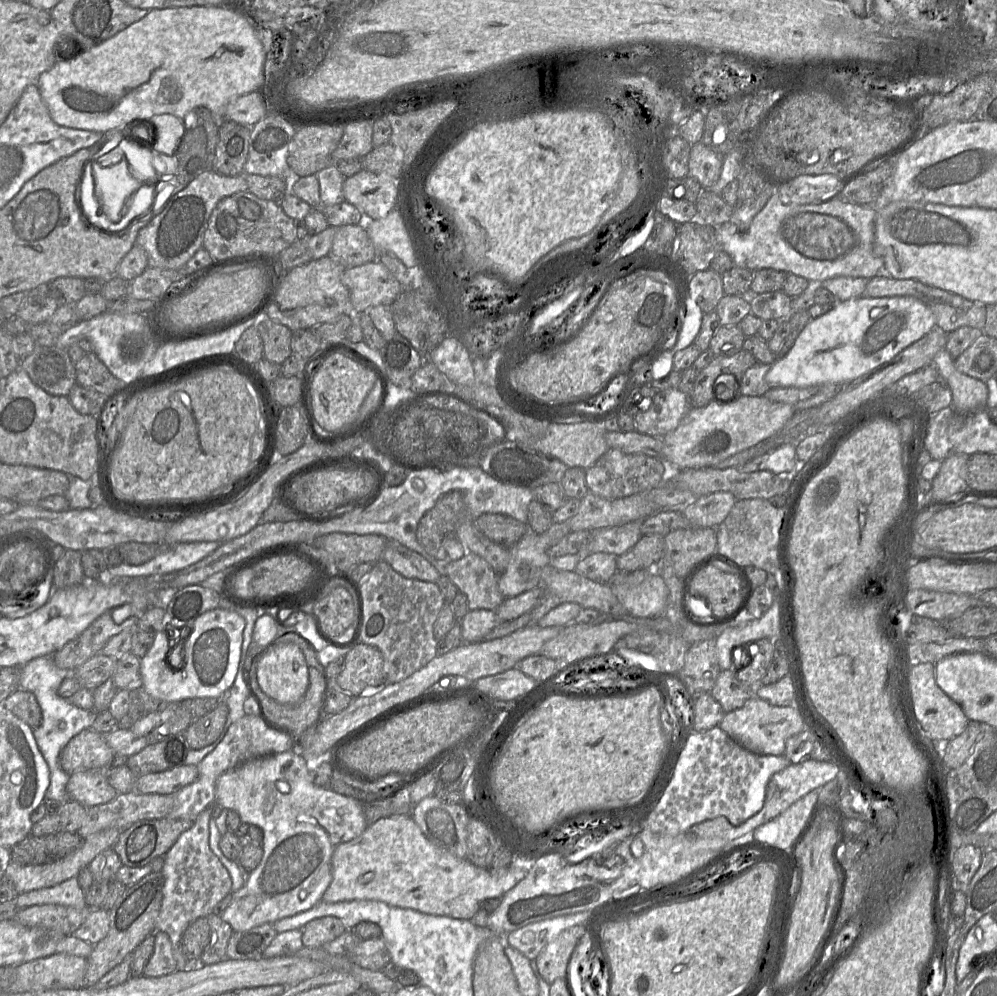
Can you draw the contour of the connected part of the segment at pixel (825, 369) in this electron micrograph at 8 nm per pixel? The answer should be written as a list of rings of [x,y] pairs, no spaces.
[[[909,296],[859,297],[839,302],[826,314],[811,319],[789,352],[771,365],[765,376],[769,388],[804,388],[822,383],[849,383],[887,363],[899,352],[927,335],[936,326],[933,312],[924,303]]]

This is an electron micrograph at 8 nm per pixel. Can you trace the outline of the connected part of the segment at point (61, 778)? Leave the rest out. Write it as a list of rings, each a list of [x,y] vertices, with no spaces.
[[[47,655],[35,658],[22,666],[19,681],[19,688],[34,694],[42,711],[42,722],[37,728],[33,729],[33,734],[50,771],[50,785],[45,798],[56,799],[62,803],[70,800],[66,791],[70,775],[61,769],[59,755],[74,736],[84,729],[92,727],[97,713],[94,710],[89,711],[79,708],[59,696],[58,689],[61,683],[70,676],[70,673],[71,671],[58,668],[54,664],[53,655]]]

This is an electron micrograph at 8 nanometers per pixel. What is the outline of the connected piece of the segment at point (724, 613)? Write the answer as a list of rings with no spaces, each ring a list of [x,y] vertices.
[[[707,566],[692,579],[689,592],[710,603],[712,617],[722,618],[735,614],[744,605],[748,587],[737,573]]]

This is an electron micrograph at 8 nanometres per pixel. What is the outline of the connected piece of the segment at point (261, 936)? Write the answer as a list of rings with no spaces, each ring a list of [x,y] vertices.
[[[264,923],[246,931],[233,931],[227,944],[227,958],[232,960],[261,959],[277,934],[271,923]]]

